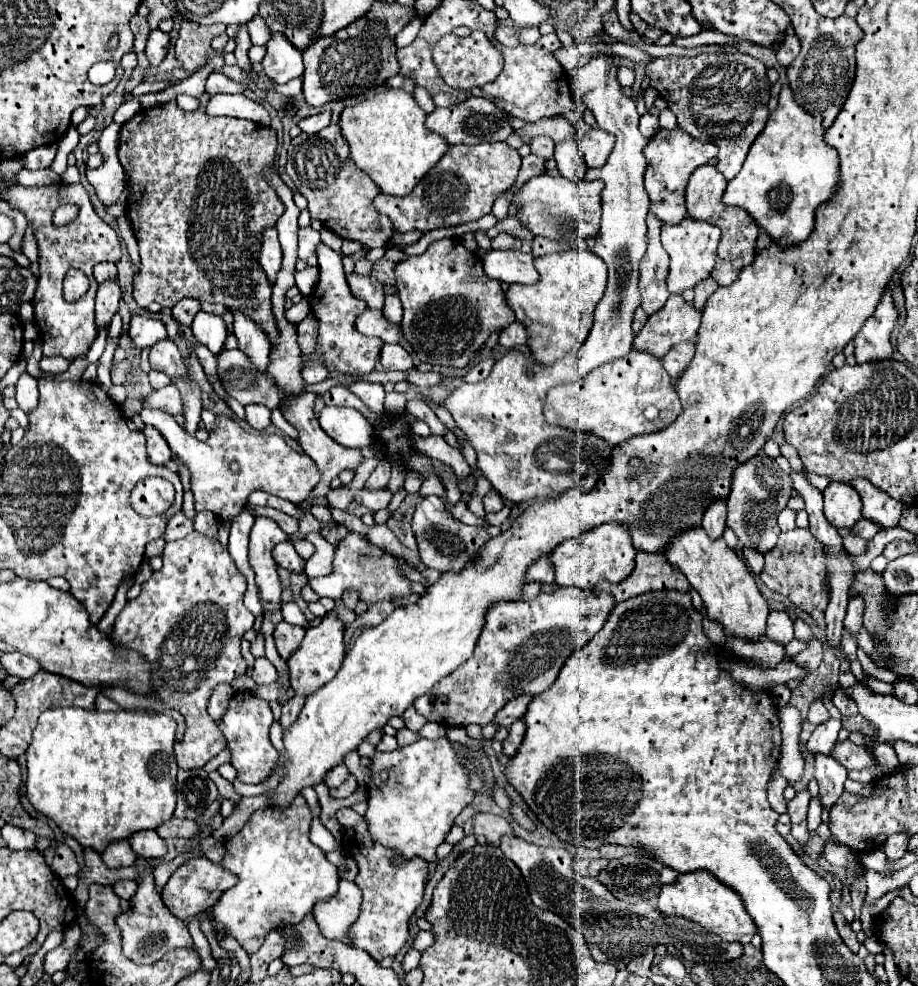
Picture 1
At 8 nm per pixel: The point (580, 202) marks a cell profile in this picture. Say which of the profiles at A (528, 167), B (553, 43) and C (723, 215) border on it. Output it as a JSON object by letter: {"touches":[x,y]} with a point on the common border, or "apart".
{"A":{"touches":[528,179]},"B":"apart","C":"apart"}

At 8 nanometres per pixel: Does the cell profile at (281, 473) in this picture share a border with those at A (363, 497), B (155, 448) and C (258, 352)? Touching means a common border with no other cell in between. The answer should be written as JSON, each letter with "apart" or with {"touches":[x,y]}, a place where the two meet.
{"A":"apart","B":{"touches":[161,435]},"C":"apart"}

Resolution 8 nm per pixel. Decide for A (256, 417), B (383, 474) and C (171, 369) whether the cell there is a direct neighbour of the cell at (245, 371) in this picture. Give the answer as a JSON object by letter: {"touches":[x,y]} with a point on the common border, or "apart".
{"A":{"touches":[259,403]},"B":"apart","C":"apart"}

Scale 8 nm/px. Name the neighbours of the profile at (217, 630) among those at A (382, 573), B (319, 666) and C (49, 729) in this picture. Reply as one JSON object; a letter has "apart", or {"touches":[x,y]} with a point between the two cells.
{"A":"apart","B":"apart","C":{"touches":[174,755]}}

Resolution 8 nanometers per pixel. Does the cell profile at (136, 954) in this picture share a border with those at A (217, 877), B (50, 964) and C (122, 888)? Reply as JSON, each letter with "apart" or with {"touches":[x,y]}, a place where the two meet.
{"A":{"touches":[170,911]},"B":"apart","C":{"touches":[135,892]}}

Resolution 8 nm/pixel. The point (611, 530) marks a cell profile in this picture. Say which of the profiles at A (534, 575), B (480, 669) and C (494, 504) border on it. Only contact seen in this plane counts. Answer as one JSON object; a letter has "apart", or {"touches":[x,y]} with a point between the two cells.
{"A":{"touches":[553,569]},"B":{"touches":[574,585]},"C":"apart"}

